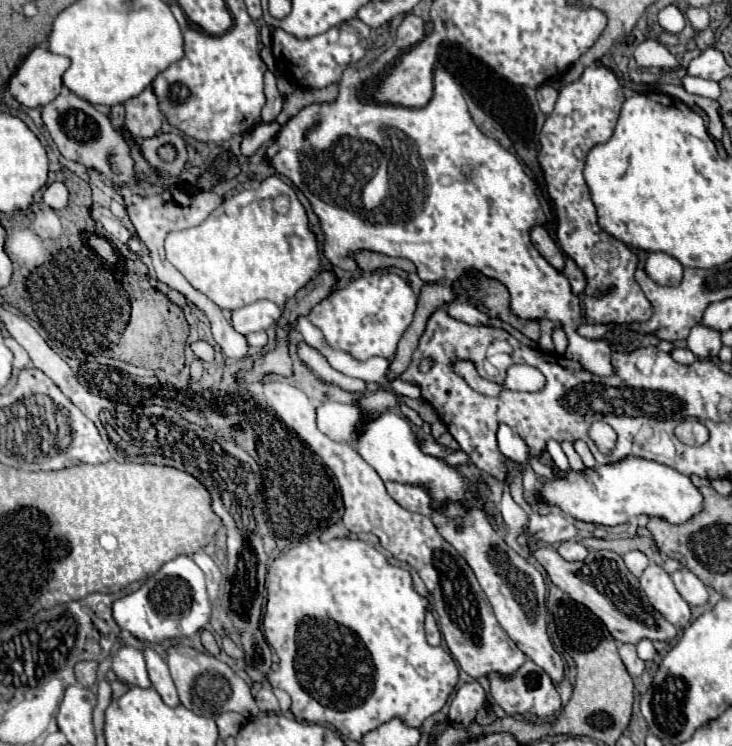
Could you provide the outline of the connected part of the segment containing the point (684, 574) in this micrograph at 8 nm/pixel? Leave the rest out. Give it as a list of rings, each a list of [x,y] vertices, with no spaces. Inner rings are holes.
[[[687,567],[683,569],[677,569],[673,575],[671,575],[677,591],[683,595],[683,599],[695,607],[695,605],[705,605],[707,599],[709,599],[709,593],[707,593],[707,587],[705,583],[701,583],[701,579],[697,579],[697,575],[693,575],[693,571],[689,571]]]

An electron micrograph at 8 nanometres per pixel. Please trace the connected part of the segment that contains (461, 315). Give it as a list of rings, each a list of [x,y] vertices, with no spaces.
[[[453,301],[453,303],[449,303],[447,313],[449,313],[449,317],[469,323],[469,325],[487,325],[487,315],[477,311],[475,305],[465,305],[465,303]]]

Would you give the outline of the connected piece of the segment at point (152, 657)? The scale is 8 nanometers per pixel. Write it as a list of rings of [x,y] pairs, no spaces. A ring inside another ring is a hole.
[[[145,649],[143,655],[145,655],[145,661],[147,661],[147,671],[149,671],[149,679],[151,679],[153,689],[161,695],[165,705],[177,707],[179,697],[177,697],[177,689],[175,689],[175,685],[171,681],[167,663],[153,649]]]

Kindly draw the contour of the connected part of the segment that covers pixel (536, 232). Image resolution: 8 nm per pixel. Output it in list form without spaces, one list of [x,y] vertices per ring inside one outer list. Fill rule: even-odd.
[[[537,225],[537,227],[533,227],[533,231],[531,231],[531,241],[533,241],[533,245],[537,247],[537,251],[539,251],[557,271],[563,269],[565,259],[563,259],[561,251],[557,249],[557,245],[553,243],[553,239],[549,237],[549,233],[545,231],[543,226]]]

